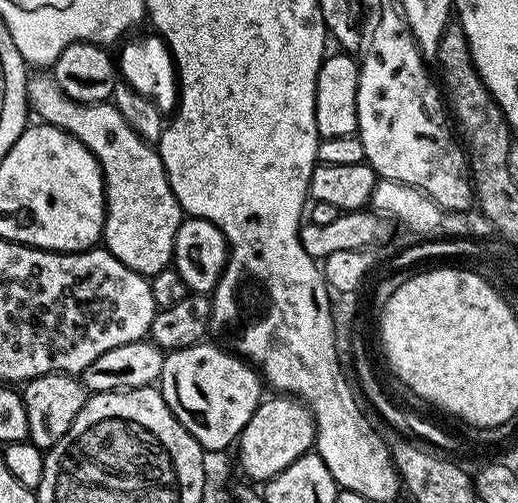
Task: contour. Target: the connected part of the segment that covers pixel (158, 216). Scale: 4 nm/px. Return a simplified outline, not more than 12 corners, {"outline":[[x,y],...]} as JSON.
{"outline":[[32,76],[40,122],[103,172],[102,244],[156,277],[185,219],[158,148],[113,103],[82,105]]}

